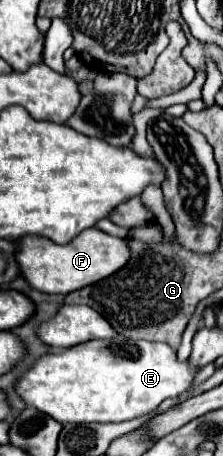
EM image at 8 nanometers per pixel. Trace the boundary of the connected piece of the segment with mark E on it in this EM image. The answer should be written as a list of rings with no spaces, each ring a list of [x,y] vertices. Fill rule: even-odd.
[[[117,336],[41,356],[17,382],[17,392],[27,406],[49,414],[61,424],[123,422],[151,414],[163,400],[181,396],[193,384],[197,372],[199,368],[189,360],[179,362],[175,350],[165,342]]]

